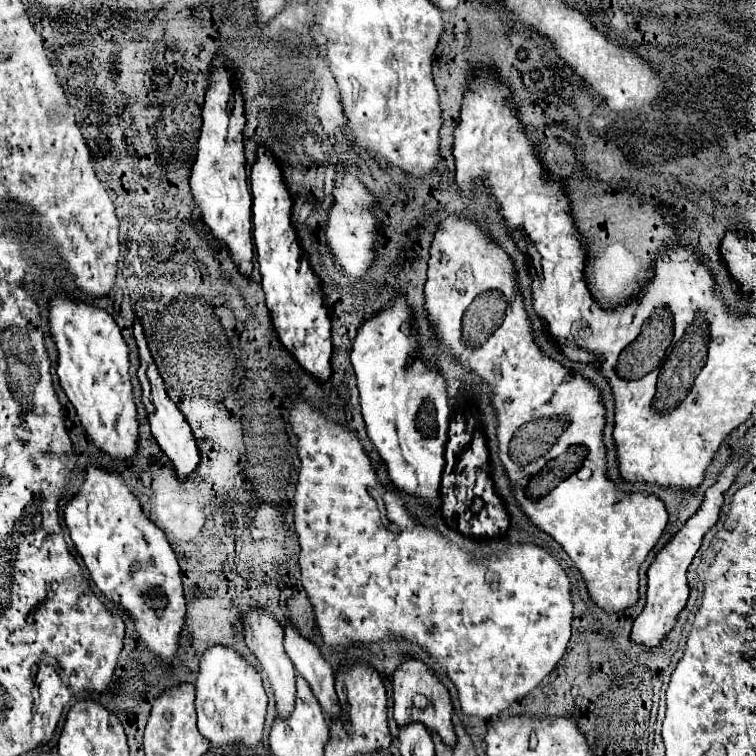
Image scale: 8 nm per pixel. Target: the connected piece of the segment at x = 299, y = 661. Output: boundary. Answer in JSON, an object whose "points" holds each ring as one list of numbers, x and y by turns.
{"points":[[291,624,285,626,283,644,285,644,285,652,287,652,287,656,291,656,297,672,303,674,303,678,309,682,325,716,329,716,329,718,339,716,341,706,339,706,339,700,337,700,337,694,333,688,335,674,333,674,331,664,321,654,321,650,311,640,301,636,301,632]]}

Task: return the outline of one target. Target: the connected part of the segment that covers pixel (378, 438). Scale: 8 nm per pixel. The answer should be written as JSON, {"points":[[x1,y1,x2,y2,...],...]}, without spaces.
{"points":[[395,294,387,306,383,306,373,318,365,320,351,346,351,362,357,374,357,386,361,394,361,414,367,424,367,434,381,458,387,464,389,478,393,484,409,494,415,494,421,504,429,508,439,508,439,484,445,468,445,444,447,444,447,426,451,416,451,406,447,402,447,382,445,376,431,368,421,356,415,352,417,338,407,338,401,332,401,324,405,320,405,304,407,298,403,294]]}

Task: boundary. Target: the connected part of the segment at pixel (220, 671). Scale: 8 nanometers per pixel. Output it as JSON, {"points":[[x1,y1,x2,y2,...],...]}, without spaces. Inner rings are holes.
{"points":[[211,646,199,658,199,676,195,682,195,714,197,714,197,728,199,732,209,738,213,752,231,752,231,744,241,744,253,748,259,744,263,734,265,722,265,708,267,708,267,694,263,688,263,676,233,648,227,646]]}

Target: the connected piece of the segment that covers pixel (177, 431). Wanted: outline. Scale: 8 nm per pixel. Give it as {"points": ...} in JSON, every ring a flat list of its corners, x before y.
{"points":[[137,318,137,322,133,322,133,336,135,336,135,342,137,342,137,350,139,350,139,370,137,370,137,376,139,376,141,390,143,390,143,406,147,410,147,420,151,424,151,434,159,442,161,450,171,458,177,476,183,480,199,464,199,450,197,450,195,438,191,434,191,428,189,428,185,416,181,414,177,404,171,402,171,398,165,392,163,378,161,378,161,374,159,374,159,370,157,370,153,358,151,358,151,352,147,348,147,340,145,340,143,326,141,326,139,318]]}

